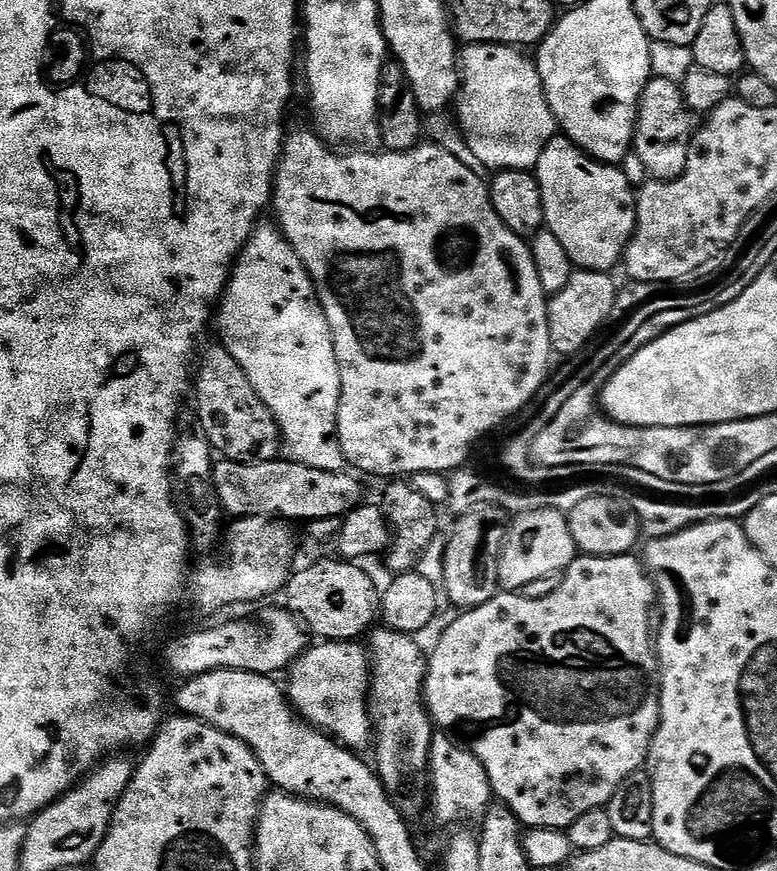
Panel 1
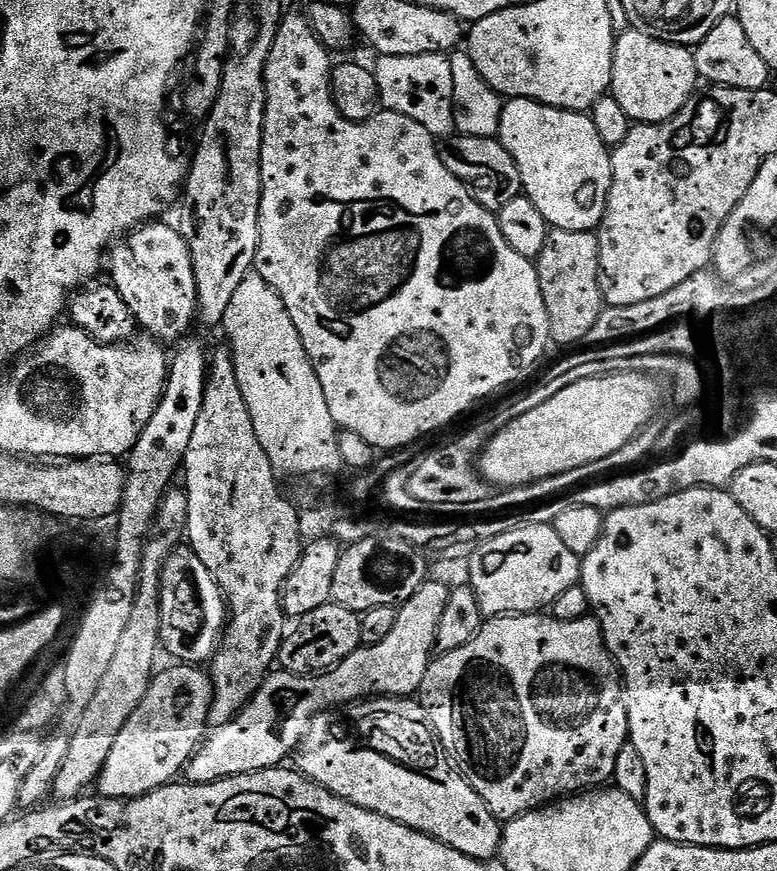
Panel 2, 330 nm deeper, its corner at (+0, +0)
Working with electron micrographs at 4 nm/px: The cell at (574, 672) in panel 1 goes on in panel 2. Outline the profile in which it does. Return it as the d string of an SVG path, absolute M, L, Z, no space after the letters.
M513 614L485 619L479 634L470 642L466 642L466 646L441 652L433 659L426 670L426 678L422 678L418 699L426 710L429 725L435 732L441 749L451 757L460 775L501 822L513 820L515 816L525 816L526 813L557 800L607 785L614 774L614 762L618 762L618 750L622 750L622 746L629 743L628 702L624 681L619 668L616 667L616 661L608 653L600 623L591 614L574 622L562 622L550 614Z

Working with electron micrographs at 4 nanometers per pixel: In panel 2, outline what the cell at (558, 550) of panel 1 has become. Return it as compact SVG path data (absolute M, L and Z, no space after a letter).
M547 523L528 524L525 528L512 526L508 532L496 535L492 540L481 544L473 554L470 559L470 586L485 617L536 614L554 603L558 594L570 590L570 586L579 584L581 563L581 557L573 554Z

